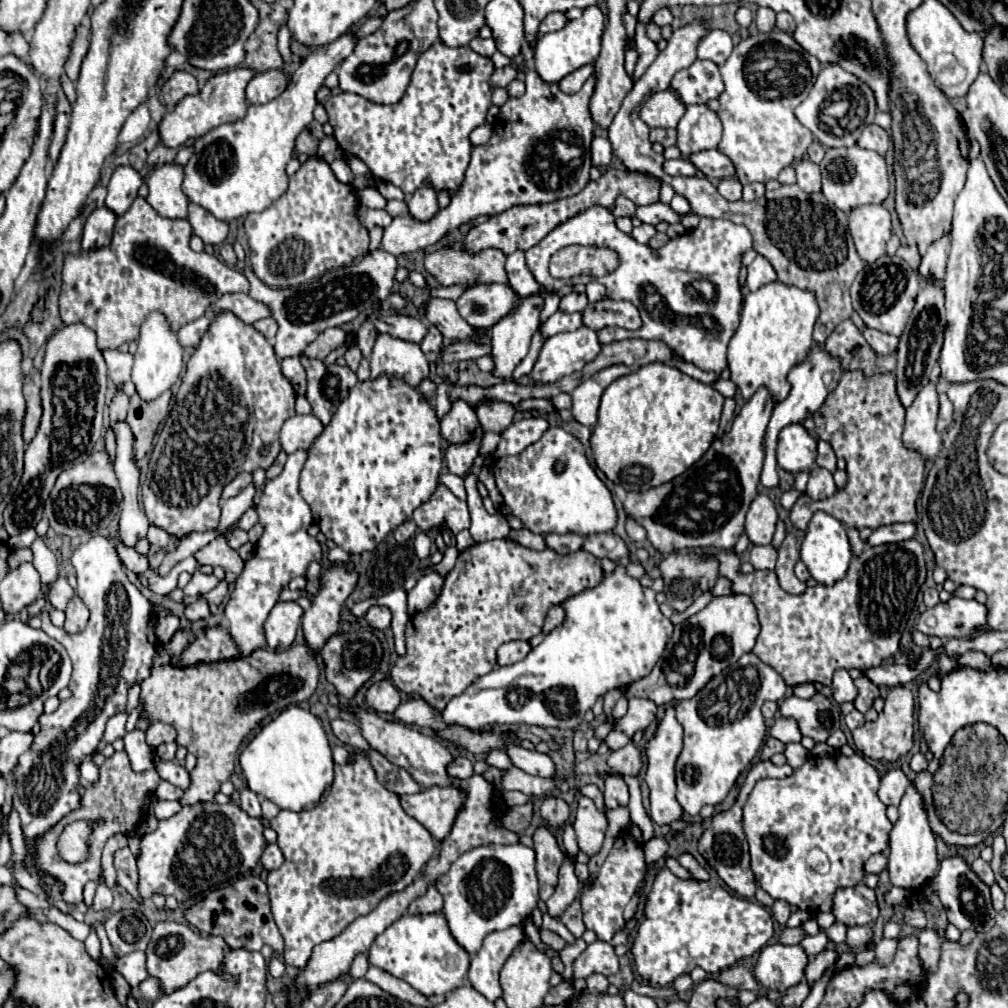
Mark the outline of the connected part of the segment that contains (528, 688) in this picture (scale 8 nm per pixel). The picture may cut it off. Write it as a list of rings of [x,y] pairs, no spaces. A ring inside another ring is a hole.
[[[616,566],[616,570],[606,574],[596,588],[568,598],[562,606],[566,610],[566,620],[562,626],[554,628],[522,662],[504,667],[496,665],[492,672],[478,678],[460,696],[454,696],[442,712],[444,722],[466,728],[484,728],[488,724],[528,724],[540,728],[574,730],[584,720],[584,712],[592,708],[596,698],[604,696],[612,688],[630,686],[654,668],[674,628],[672,622],[660,612],[656,592],[652,588],[642,588],[636,578],[626,574],[624,566]],[[508,686],[520,686],[520,706],[516,708],[508,702]]]

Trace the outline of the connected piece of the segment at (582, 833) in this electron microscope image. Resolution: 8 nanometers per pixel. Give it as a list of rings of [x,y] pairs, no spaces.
[[[586,796],[578,798],[578,810],[574,818],[574,832],[576,832],[576,842],[578,848],[586,856],[594,856],[600,852],[602,842],[604,842],[604,832],[608,826],[606,814],[598,812],[594,802]]]

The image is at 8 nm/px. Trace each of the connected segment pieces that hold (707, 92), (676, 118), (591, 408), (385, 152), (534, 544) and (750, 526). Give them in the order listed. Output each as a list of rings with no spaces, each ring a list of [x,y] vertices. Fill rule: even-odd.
[[[696,60],[690,68],[674,74],[672,88],[678,92],[684,104],[706,104],[722,94],[724,84],[716,64],[710,60]]]
[[[668,90],[652,94],[640,108],[640,118],[650,128],[676,128],[686,108]]]
[[[608,366],[594,376],[586,378],[574,392],[572,392],[572,416],[586,426],[594,426],[598,420],[598,406],[602,392],[620,376],[626,376],[630,372],[628,366]]]
[[[436,42],[432,44],[432,48],[428,48],[418,56],[414,68],[414,82],[408,84],[400,102],[386,106],[370,102],[358,94],[342,92],[338,96],[328,98],[324,102],[324,108],[330,116],[332,128],[336,128],[334,138],[340,144],[340,148],[348,154],[360,156],[372,170],[374,178],[392,182],[406,196],[410,196],[416,188],[424,184],[432,184],[436,192],[448,190],[450,196],[454,196],[464,180],[464,172],[470,162],[472,144],[468,136],[474,128],[484,124],[486,112],[492,104],[492,86],[490,86],[492,72],[494,64],[490,58],[480,56],[470,48],[448,48],[442,42]],[[462,66],[470,66],[470,72],[464,74]]]
[[[526,528],[512,530],[512,532],[508,534],[508,538],[510,538],[512,542],[518,542],[518,544],[522,544],[522,546],[526,546],[526,548],[532,548],[532,550],[544,550],[544,548],[546,548],[544,538],[538,536],[538,534],[534,534],[534,532],[530,532],[530,530],[526,530]]]
[[[758,494],[746,514],[746,534],[752,544],[766,546],[772,542],[776,528],[776,508],[774,502],[766,494]]]

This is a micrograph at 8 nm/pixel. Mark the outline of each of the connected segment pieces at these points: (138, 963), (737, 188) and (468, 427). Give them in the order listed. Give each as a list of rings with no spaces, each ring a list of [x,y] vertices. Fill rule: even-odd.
[[[134,952],[134,954],[128,954],[128,956],[118,958],[114,968],[116,968],[118,974],[122,974],[126,978],[126,982],[130,986],[138,986],[140,982],[144,982],[148,978],[144,952]]]
[[[730,178],[730,180],[720,180],[718,192],[720,192],[726,200],[736,202],[736,200],[742,198],[742,184],[740,184],[738,180],[732,180],[732,178]]]
[[[462,400],[452,404],[450,414],[444,416],[444,420],[440,424],[442,438],[448,440],[450,444],[464,444],[464,442],[472,440],[476,428],[478,428],[478,420],[476,420],[474,410]]]

